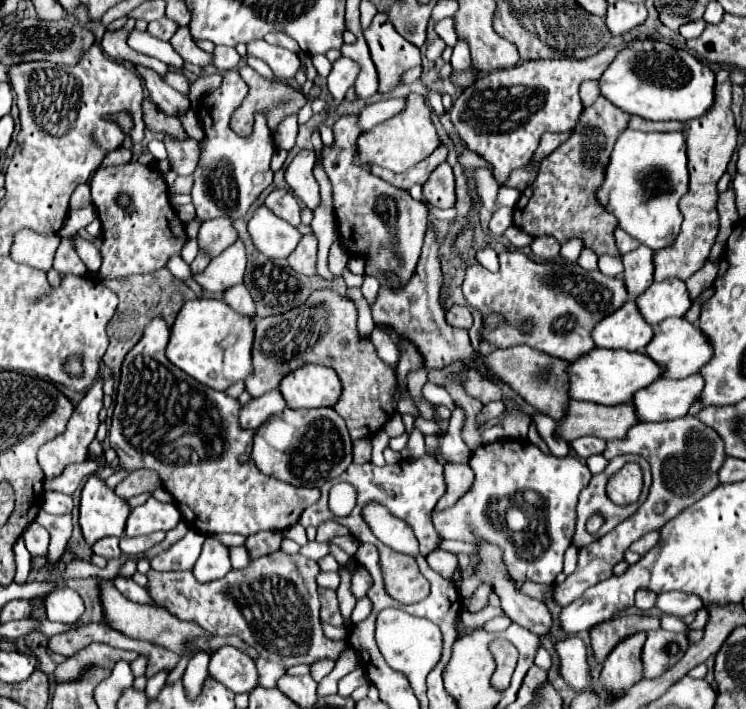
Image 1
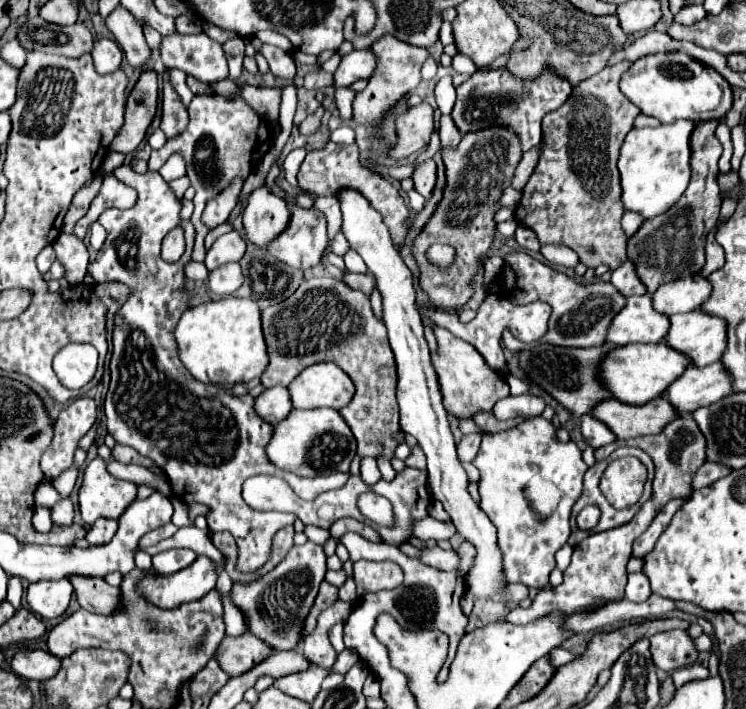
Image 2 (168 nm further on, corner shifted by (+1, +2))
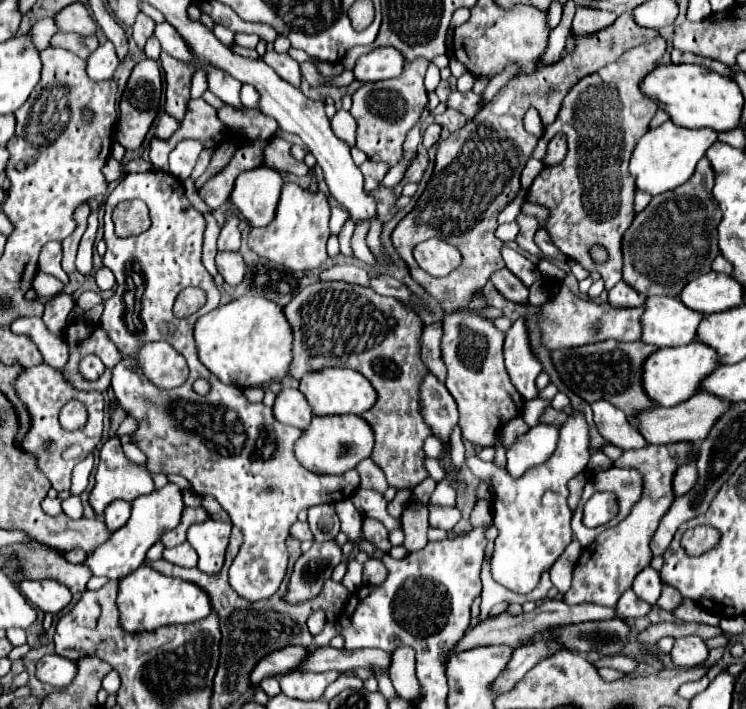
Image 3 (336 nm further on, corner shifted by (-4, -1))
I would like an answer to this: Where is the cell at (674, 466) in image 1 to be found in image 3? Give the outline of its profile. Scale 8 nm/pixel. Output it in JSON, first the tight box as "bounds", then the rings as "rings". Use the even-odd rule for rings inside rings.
{"bounds":[562,441,698,607],"rings":[[[680,441],[668,445],[648,445],[642,449],[628,449],[622,453],[620,459],[614,461],[616,467],[636,467],[644,475],[644,495],[640,503],[634,505],[634,511],[616,527],[606,529],[596,537],[594,543],[582,549],[582,555],[574,567],[574,581],[572,587],[562,597],[568,605],[582,605],[594,603],[604,607],[614,607],[622,593],[632,587],[632,579],[650,563],[650,539],[662,519],[662,515],[670,509],[674,501],[672,481],[676,469],[688,463],[696,463],[698,459],[698,445]]]}

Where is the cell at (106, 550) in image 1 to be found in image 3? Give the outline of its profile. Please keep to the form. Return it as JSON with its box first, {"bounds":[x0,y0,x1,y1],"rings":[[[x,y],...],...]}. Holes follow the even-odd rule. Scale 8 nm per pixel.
{"bounds":[104,503,130,533],"rings":[[[112,503],[104,511],[104,523],[106,523],[106,527],[108,527],[110,533],[114,533],[122,525],[126,525],[128,517],[130,517],[130,505],[128,503]]]}

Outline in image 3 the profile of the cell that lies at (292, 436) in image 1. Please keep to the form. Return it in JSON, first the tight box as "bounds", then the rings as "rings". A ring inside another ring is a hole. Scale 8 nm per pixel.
{"bounds":[294,415,372,475],"rings":[[[326,415],[312,417],[310,425],[294,443],[294,455],[302,467],[320,475],[340,475],[354,469],[362,459],[370,457],[372,431],[360,415]]]}

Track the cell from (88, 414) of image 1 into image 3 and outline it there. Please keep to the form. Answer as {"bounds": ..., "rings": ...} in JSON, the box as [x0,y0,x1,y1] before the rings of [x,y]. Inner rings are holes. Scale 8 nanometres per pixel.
{"bounds":[16,363,104,491],"rings":[[[46,363],[38,365],[38,367],[24,369],[24,373],[20,375],[20,379],[16,383],[16,391],[18,391],[20,399],[24,399],[24,403],[28,405],[28,411],[32,415],[32,429],[22,443],[24,451],[38,455],[38,461],[40,461],[38,469],[44,471],[44,475],[50,479],[50,483],[56,491],[68,491],[74,465],[80,463],[100,443],[102,419],[104,419],[104,397],[102,397],[102,393],[98,393],[98,391],[82,393],[82,391],[74,389],[64,379],[60,370],[54,369]],[[70,399],[82,401],[86,405],[86,411],[88,411],[86,425],[82,429],[76,429],[76,431],[66,431],[58,421],[58,413]],[[70,447],[74,447],[74,451],[72,451],[74,457],[68,455]]]}

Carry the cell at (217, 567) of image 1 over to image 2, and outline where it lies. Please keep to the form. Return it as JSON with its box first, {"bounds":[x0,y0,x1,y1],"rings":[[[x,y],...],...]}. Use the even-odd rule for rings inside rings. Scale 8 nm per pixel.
{"bounds":[137,556,215,610],"rings":[[[197,556],[189,568],[173,572],[171,576],[159,574],[155,568],[145,570],[145,576],[137,582],[137,590],[147,602],[173,610],[209,594],[215,588],[215,580],[215,564],[207,556]]]}

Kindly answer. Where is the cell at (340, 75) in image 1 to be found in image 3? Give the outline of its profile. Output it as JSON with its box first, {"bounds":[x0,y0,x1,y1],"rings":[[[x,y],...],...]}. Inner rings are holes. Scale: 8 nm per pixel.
{"bounds":[354,47,404,83],"rings":[[[380,47],[360,57],[354,67],[354,75],[360,83],[374,83],[390,77],[398,77],[402,73],[404,57],[400,51],[392,47]]]}

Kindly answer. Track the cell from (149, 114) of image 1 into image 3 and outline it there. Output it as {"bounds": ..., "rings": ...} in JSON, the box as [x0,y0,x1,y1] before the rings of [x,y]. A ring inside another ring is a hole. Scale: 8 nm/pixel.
{"bounds":[116,59,162,151],"rings":[[[152,59],[140,61],[132,71],[126,91],[122,95],[122,101],[120,101],[120,119],[116,123],[116,141],[124,149],[132,149],[132,151],[140,149],[152,121],[158,115],[160,95],[162,95],[162,79],[160,79],[160,71],[158,71],[158,63]]]}

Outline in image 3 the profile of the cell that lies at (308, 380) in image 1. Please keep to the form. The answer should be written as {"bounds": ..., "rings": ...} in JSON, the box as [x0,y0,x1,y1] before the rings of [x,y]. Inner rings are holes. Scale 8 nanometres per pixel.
{"bounds":[300,369,376,415],"rings":[[[322,369],[306,373],[300,379],[300,391],[306,395],[314,415],[342,415],[342,413],[364,413],[376,401],[376,391],[362,373],[352,369]]]}

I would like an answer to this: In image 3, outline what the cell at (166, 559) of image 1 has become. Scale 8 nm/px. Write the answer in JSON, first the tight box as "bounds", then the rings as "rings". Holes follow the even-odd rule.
{"bounds":[164,543,196,567],"rings":[[[182,543],[178,547],[172,549],[164,549],[164,559],[172,565],[180,565],[180,567],[196,567],[196,555],[194,549],[190,547],[190,543]]]}

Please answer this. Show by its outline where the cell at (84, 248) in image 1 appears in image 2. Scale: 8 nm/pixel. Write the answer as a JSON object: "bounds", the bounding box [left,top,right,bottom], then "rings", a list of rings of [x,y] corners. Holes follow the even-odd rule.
{"bounds":[53,234,89,284],"rings":[[[59,234],[59,238],[53,242],[53,250],[57,260],[65,266],[65,280],[69,284],[81,284],[89,264],[89,252],[85,244],[77,240],[77,236]]]}

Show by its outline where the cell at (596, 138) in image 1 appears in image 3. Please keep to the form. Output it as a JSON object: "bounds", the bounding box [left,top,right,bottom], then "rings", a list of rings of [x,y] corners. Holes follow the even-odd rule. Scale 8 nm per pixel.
{"bounds":[526,37,666,289],"rings":[[[656,37],[646,45],[628,49],[618,61],[602,67],[594,75],[580,79],[564,97],[556,121],[546,127],[544,137],[538,141],[534,149],[534,157],[544,159],[548,141],[554,135],[562,133],[568,137],[568,153],[564,161],[558,165],[544,165],[542,173],[534,179],[526,199],[530,203],[538,203],[548,209],[548,219],[542,225],[542,229],[548,231],[550,241],[556,245],[556,249],[564,253],[566,257],[578,261],[584,269],[598,271],[602,279],[606,281],[606,289],[612,289],[614,283],[622,279],[622,237],[634,219],[634,207],[632,207],[634,205],[634,177],[628,171],[628,161],[636,147],[636,141],[648,131],[648,123],[658,109],[658,105],[652,99],[640,93],[638,85],[642,77],[658,65],[658,59],[664,55],[664,49],[666,49],[666,41],[662,37]],[[594,243],[608,249],[610,259],[604,265],[596,265],[592,259],[588,259],[586,249],[588,245],[594,245]]]}

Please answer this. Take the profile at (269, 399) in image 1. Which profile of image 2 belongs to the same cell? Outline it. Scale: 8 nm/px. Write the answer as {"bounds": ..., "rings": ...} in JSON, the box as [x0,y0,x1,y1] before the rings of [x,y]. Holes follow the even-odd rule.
{"bounds":[255,386,293,426],"rings":[[[283,386],[265,390],[261,396],[255,398],[255,410],[269,424],[273,424],[273,426],[279,424],[293,410],[293,404],[289,400],[289,390]]]}

